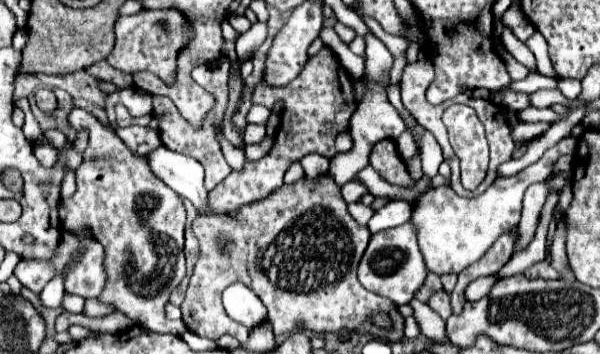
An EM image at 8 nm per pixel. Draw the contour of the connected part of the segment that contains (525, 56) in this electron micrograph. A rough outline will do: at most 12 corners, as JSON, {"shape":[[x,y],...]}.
{"shape":[[508,28],[502,32],[506,50],[528,70],[536,70],[532,50]]}

